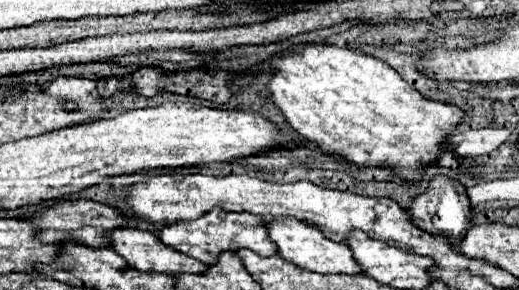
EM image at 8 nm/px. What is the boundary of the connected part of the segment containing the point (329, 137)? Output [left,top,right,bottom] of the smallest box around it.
[270,45,466,181]

